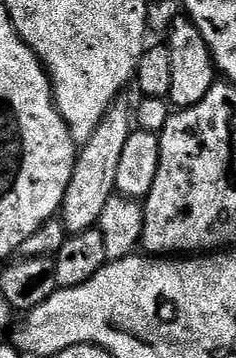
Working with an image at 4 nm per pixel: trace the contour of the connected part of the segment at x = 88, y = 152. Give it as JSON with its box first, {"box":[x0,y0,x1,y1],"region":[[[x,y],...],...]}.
{"box":[61,87,143,235],"region":[[[136,87],[128,88],[116,102],[112,104],[108,113],[97,127],[82,149],[78,152],[77,163],[73,167],[72,179],[68,183],[67,193],[62,203],[61,220],[70,235],[94,230],[102,217],[103,209],[109,207],[109,202],[116,194],[119,161],[123,155],[123,148],[127,137],[133,132],[131,125],[131,111],[139,107],[143,96]]]}

